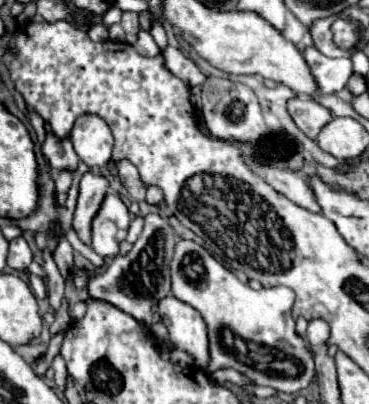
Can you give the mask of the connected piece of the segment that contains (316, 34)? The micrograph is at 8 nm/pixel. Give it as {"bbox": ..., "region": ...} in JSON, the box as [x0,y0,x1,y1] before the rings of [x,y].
{"bbox":[310,16,348,56],"region":[[[328,16],[328,18],[316,20],[316,22],[312,24],[310,34],[312,34],[314,46],[316,46],[322,54],[326,54],[326,56],[348,56],[348,52],[342,50],[342,48],[338,48],[338,46],[334,44],[334,40],[332,40],[332,30],[330,30],[330,26],[332,26],[334,20],[336,20],[334,16]]]}

